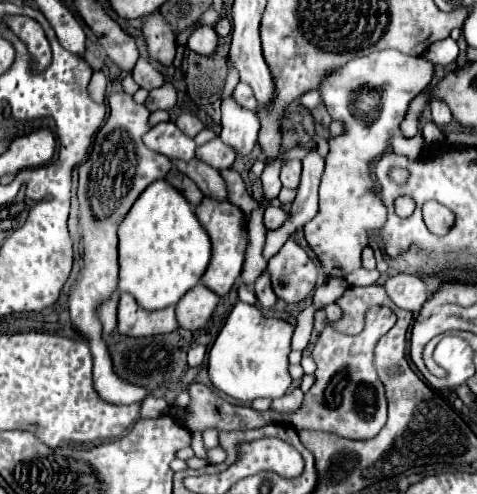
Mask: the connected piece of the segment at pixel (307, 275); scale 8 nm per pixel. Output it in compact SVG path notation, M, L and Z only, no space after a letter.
M289 239L269 261L269 273L275 295L287 303L297 303L315 287L319 267L303 247Z

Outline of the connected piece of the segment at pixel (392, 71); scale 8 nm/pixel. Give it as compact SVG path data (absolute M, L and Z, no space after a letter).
M385 49L353 59L323 79L319 87L321 99L333 121L343 123L343 135L329 141L331 151L319 187L319 213L305 223L303 235L327 277L331 277L331 273L345 277L349 271L357 269L361 265L361 249L367 245L367 233L381 229L387 219L387 209L373 189L373 161L389 149L407 153L411 161L415 161L419 153L423 155L423 135L407 139L399 125L411 99L425 91L433 73L435 65L425 57L411 57L395 49Z

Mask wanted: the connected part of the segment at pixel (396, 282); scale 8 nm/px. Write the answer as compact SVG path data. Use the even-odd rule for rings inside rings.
M397 273L397 275L389 277L389 279L385 279L383 289L385 289L387 297L397 307L413 311L413 313L417 313L423 307L423 303L429 299L427 285L415 275Z

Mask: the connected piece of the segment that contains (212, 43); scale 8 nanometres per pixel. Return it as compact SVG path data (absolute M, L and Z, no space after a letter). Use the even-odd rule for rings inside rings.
M196 26L187 41L187 47L199 55L213 55L219 47L217 33L209 26Z

